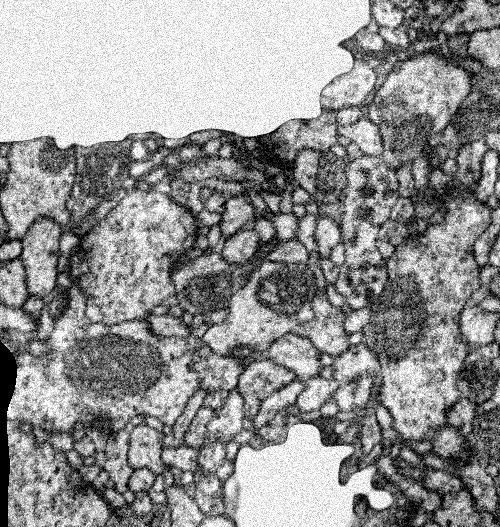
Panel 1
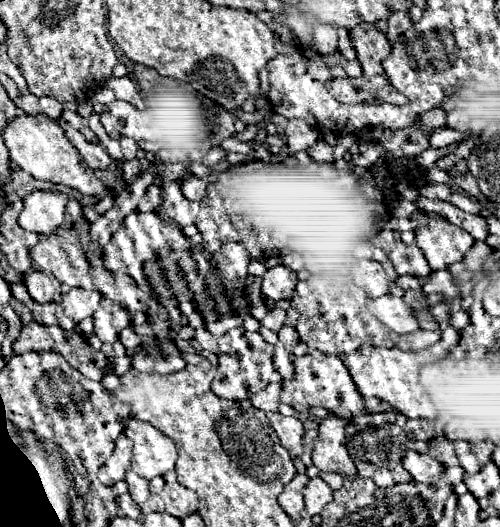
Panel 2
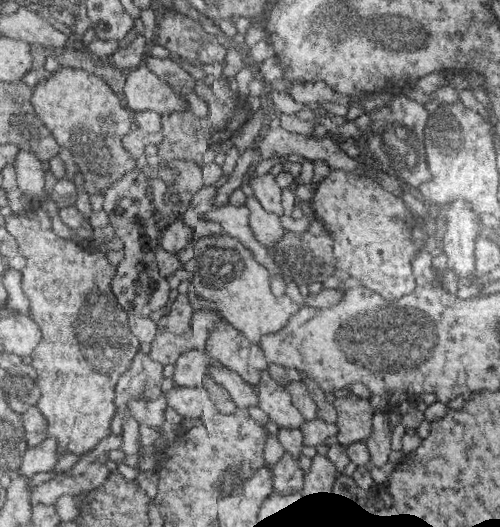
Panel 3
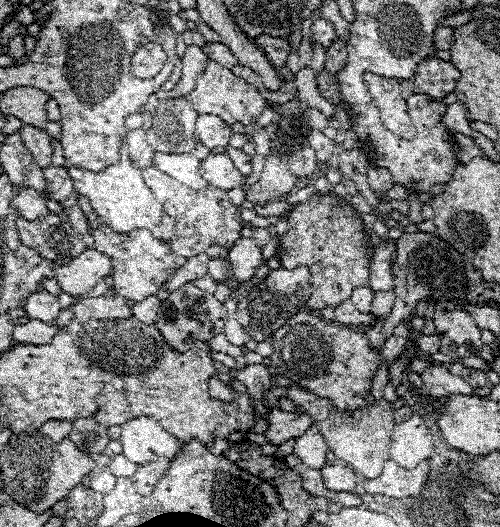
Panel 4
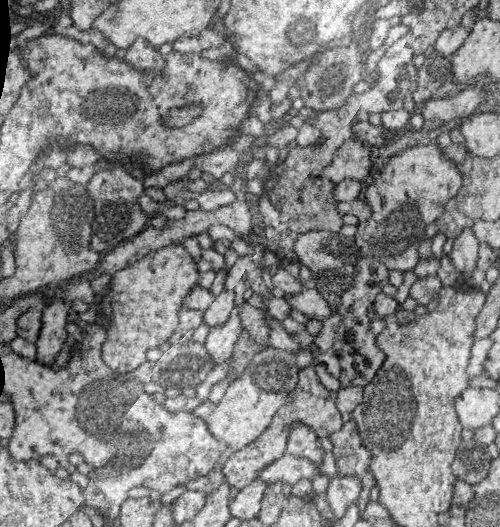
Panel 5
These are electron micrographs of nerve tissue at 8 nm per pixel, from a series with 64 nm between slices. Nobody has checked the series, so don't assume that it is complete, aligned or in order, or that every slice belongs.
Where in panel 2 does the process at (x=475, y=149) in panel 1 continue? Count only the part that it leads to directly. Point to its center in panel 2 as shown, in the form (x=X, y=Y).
(x=109, y=322)

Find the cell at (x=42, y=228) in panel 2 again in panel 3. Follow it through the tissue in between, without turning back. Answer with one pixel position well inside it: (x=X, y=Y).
(x=5, y=60)

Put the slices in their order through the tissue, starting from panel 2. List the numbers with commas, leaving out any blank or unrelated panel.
2, 4, 5, 3, 1

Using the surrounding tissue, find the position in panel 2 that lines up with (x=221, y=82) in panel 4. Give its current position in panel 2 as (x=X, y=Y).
(x=449, y=237)

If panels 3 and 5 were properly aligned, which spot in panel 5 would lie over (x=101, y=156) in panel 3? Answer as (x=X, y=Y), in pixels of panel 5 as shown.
(x=392, y=227)

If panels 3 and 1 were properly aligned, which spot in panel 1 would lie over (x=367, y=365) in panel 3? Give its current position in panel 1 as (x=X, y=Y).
(x=133, y=393)

